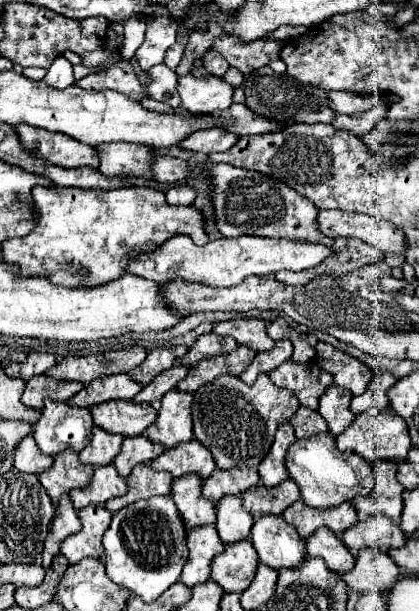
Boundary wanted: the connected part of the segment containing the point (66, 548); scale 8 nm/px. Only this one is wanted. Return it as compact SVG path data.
M89 505L79 511L81 519L81 531L75 535L69 535L63 545L61 553L69 559L69 563L79 563L85 557L101 557L103 545L101 537L109 529L111 513L103 505Z

